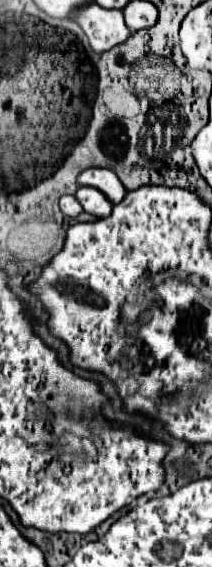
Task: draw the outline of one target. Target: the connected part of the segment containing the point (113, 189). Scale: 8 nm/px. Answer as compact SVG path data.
M87 169L79 175L79 185L89 185L99 189L101 193L105 193L105 197L117 205L123 201L127 189L123 187L123 183L119 181L119 177L111 171L111 169Z

